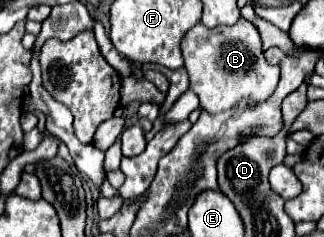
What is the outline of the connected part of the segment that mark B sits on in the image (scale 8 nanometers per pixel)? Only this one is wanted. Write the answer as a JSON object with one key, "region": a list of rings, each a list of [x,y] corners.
{"region":[[[239,17],[235,25],[219,25],[207,29],[205,25],[195,25],[181,43],[185,69],[189,73],[189,89],[199,97],[201,109],[207,113],[223,113],[241,101],[263,103],[273,95],[279,81],[279,67],[265,61],[261,49],[261,37],[257,27]]]}

